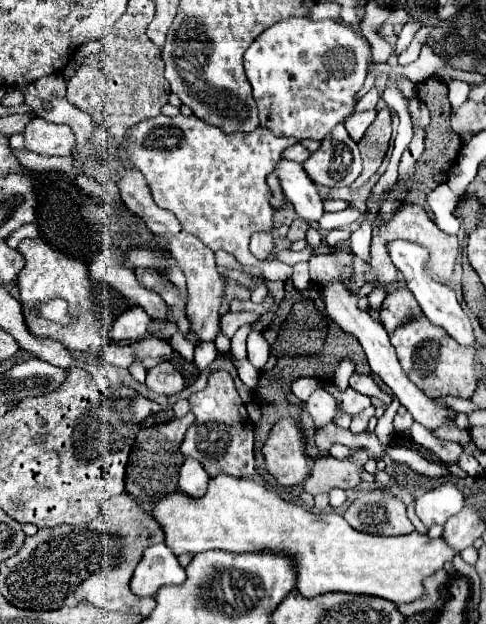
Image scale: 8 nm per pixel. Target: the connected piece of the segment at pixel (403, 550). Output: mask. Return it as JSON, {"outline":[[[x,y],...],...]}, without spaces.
{"outline":[[[218,475],[210,479],[208,493],[200,499],[182,495],[180,491],[160,499],[152,507],[152,517],[162,525],[166,533],[166,545],[176,553],[200,553],[210,549],[230,551],[230,553],[254,553],[254,551],[274,551],[284,553],[294,561],[296,569],[296,591],[306,599],[318,597],[322,593],[342,591],[356,595],[374,595],[396,605],[420,599],[424,589],[422,581],[434,571],[442,569],[444,563],[452,561],[456,555],[452,547],[442,539],[430,539],[428,535],[408,533],[402,537],[376,537],[352,529],[338,513],[310,513],[294,503],[286,503],[276,493],[268,491],[264,485],[250,479],[236,479],[230,475]]]}

